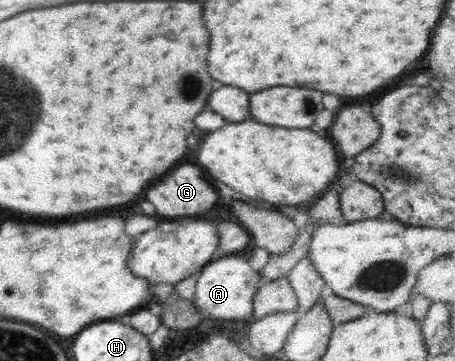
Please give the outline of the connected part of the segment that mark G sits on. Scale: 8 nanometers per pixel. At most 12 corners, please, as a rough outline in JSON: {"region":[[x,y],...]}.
{"region":[[181,164],[145,192],[163,216],[193,216],[215,202],[215,188]]}

